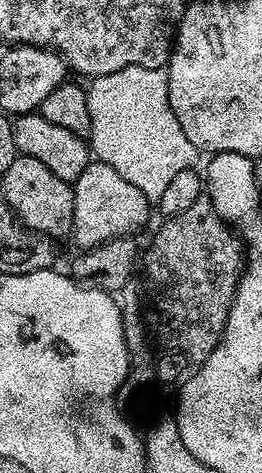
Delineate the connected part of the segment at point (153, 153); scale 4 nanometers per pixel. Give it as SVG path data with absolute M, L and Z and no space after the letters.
M128 66L112 74L95 76L89 81L86 97L88 114L92 118L88 143L93 155L101 163L112 166L120 178L128 178L128 182L132 182L132 186L136 186L144 198L157 202L172 178L180 174L180 170L188 170L197 165L200 153L192 146L192 142L188 142L184 130L180 130L180 122L176 122L176 114L172 114L172 106L168 102L168 78L163 69Z

